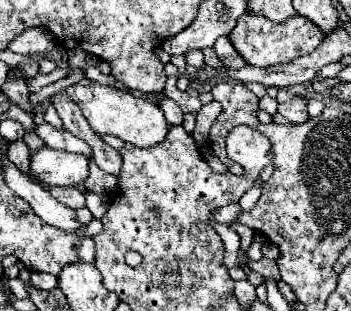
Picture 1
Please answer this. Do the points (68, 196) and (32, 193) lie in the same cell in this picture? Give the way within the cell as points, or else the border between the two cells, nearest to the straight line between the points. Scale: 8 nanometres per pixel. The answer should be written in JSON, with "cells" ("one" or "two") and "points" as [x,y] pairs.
{"cells":"two","points":[[50,191],[50,194],[58,202],[75,211]]}

